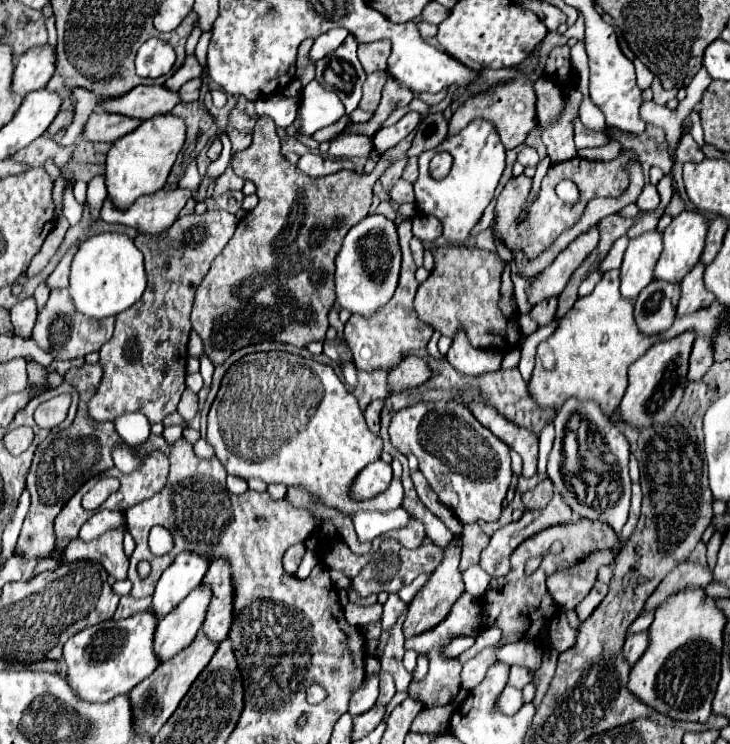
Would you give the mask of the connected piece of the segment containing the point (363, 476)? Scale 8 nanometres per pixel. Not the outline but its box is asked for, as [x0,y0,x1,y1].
[350,460,392,500]

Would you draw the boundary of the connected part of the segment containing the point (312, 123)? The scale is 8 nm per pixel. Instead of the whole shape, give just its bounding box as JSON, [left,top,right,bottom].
[298,80,344,136]

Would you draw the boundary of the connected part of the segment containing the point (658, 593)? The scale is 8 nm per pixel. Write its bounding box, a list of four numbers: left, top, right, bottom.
[642,562,712,612]

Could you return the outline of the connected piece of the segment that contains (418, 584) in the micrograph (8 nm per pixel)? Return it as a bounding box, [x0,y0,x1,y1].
[398,576,430,602]

